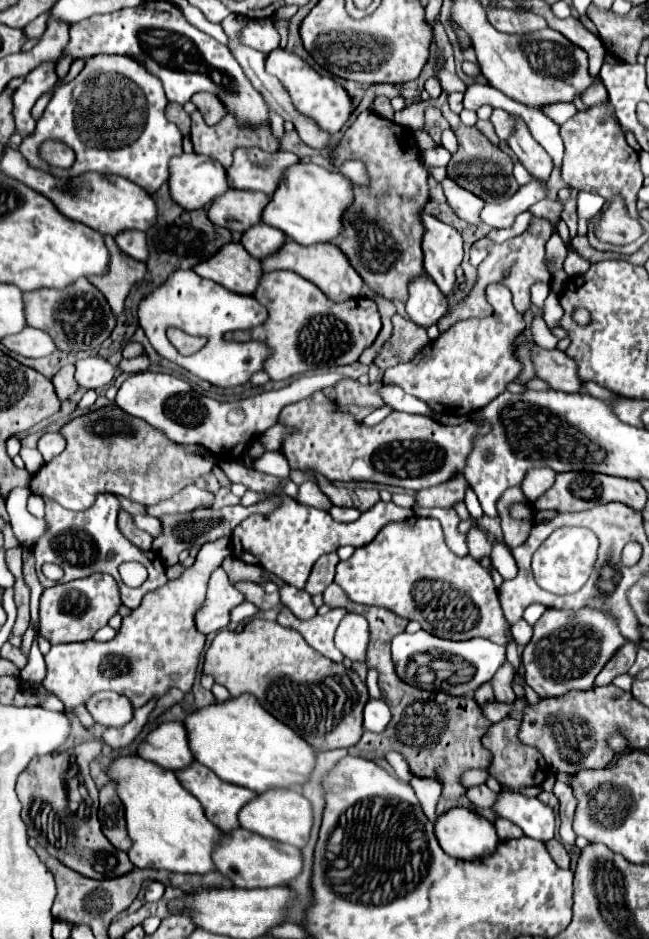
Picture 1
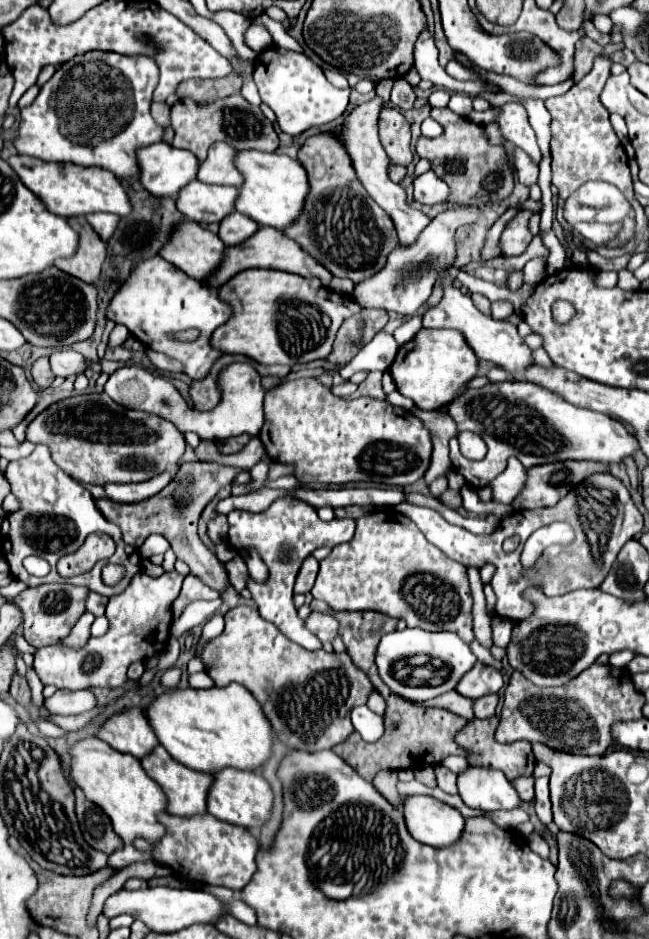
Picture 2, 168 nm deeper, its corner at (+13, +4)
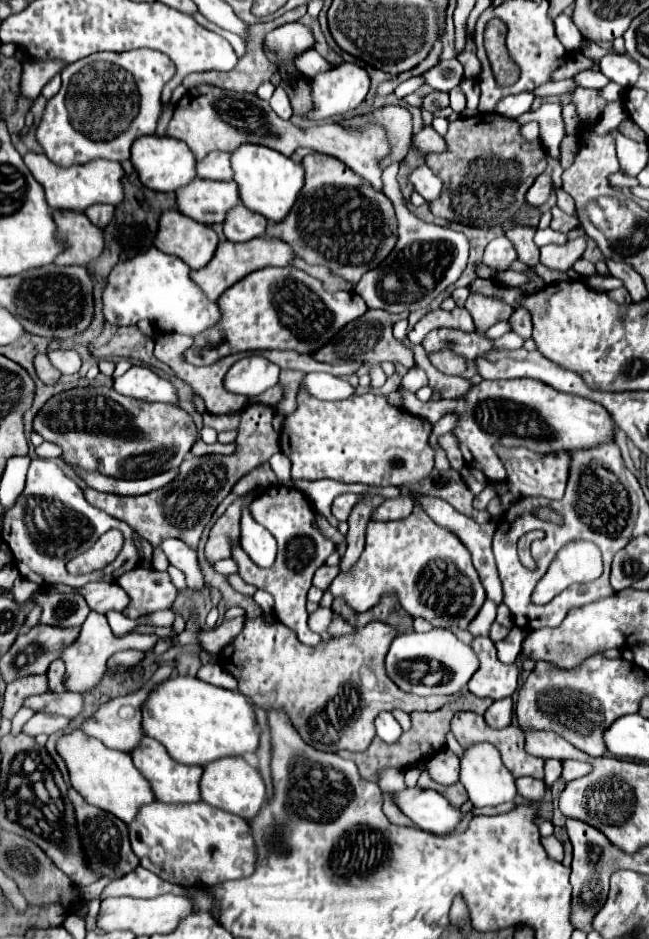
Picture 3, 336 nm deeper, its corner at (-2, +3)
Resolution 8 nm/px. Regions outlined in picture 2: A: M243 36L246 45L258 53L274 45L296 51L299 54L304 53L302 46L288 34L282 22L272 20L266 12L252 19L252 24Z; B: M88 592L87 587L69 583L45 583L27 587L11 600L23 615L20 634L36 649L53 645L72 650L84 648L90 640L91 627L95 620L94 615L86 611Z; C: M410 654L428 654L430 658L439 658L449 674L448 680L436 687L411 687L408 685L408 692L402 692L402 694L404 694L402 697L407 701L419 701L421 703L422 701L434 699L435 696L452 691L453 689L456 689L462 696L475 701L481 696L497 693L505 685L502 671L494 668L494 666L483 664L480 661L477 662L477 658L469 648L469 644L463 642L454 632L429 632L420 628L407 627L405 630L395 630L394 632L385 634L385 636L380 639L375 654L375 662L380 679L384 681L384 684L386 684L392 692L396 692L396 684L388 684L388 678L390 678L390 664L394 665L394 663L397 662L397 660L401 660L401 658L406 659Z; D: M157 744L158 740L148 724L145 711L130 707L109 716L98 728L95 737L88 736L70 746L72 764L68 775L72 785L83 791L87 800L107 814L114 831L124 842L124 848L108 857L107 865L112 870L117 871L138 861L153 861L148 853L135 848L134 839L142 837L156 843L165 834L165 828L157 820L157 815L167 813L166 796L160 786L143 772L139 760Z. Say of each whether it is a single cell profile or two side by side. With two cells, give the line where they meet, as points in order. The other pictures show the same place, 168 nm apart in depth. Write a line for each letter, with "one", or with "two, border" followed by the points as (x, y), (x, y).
A: two, border (252, 23), (256, 22), (262, 25), (275, 44)
B: two, border (85, 610), (67, 634), (56, 642), (57, 644)
C: two, border (477, 663), (458, 681), (455, 688)
D: two, border (95, 737), (115, 749), (124, 753), (130, 753), (138, 759)

